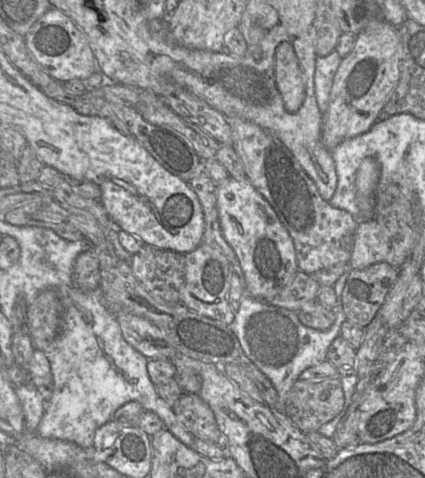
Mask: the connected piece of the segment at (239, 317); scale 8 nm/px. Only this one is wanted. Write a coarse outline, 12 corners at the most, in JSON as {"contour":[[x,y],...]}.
{"contour":[[243,294],[228,325],[285,411],[300,374],[327,359],[346,316],[303,325],[295,311]]}

